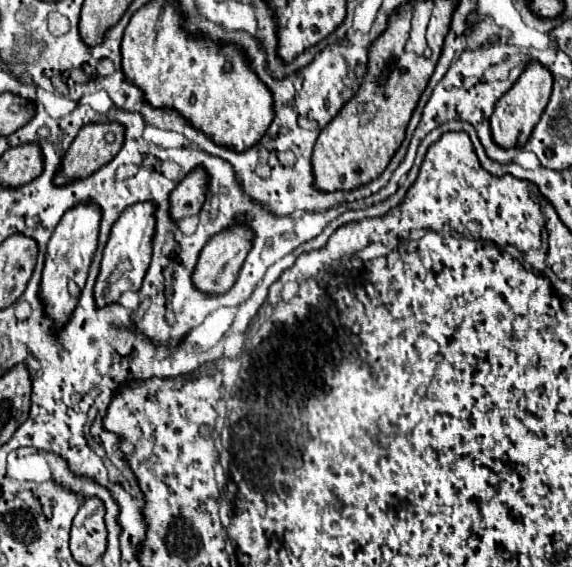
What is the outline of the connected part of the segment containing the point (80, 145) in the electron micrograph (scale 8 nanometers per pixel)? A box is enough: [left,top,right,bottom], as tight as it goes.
[60,121,124,179]

